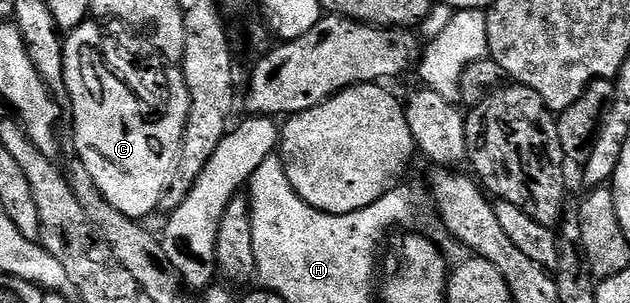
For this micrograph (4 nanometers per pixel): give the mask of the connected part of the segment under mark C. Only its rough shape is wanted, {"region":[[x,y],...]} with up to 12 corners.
{"region":[[103,27],[63,44],[78,162],[125,217],[160,210],[191,108],[182,73],[171,117],[103,60]]}

